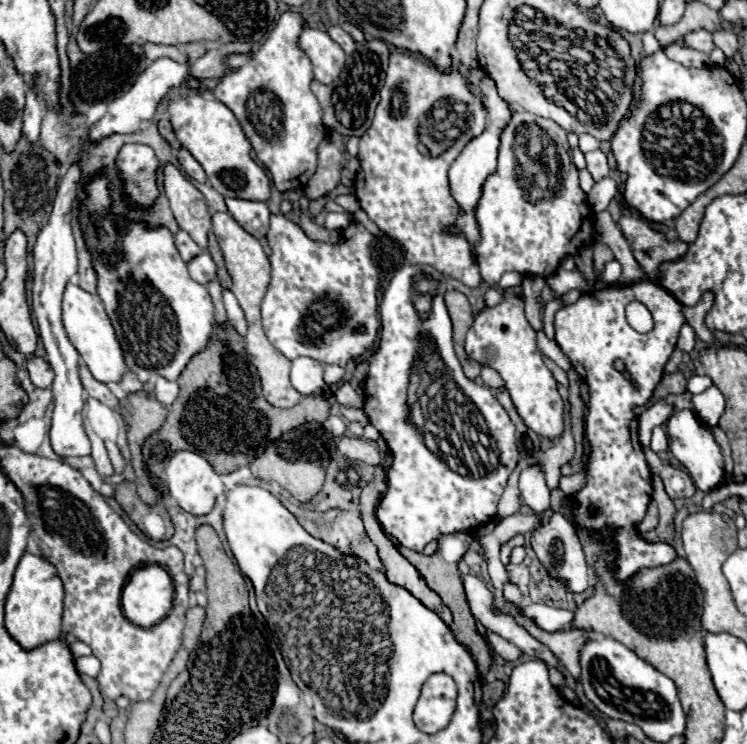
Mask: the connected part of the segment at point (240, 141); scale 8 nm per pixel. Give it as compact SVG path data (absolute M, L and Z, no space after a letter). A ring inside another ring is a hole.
M198 92L188 96L180 96L168 102L170 124L174 128L176 138L182 148L186 148L204 168L208 182L214 190L218 190L226 198L244 198L244 200L268 200L270 198L270 182L262 166L258 166L250 158L250 144L232 114L216 98L204 98Z

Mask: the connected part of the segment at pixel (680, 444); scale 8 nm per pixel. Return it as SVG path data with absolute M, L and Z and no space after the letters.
M676 410L666 422L666 432L668 432L668 442L670 442L672 454L688 470L688 474L698 490L710 492L712 488L716 488L724 482L724 462L722 462L720 446L716 444L712 430L706 428L692 410Z

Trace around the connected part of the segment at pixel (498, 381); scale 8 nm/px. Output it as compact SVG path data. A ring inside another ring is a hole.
M484 366L480 376L482 376L482 380L484 380L484 384L486 384L488 388L492 388L492 390L500 390L500 388L504 388L504 380L502 380L500 374L498 374L496 370L492 370L492 368Z

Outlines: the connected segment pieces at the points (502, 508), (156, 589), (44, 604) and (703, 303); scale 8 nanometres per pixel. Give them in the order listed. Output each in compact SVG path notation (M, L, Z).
M520 460L512 472L512 476L510 476L510 480L508 480L508 486L506 486L506 490L504 490L504 494L502 494L502 498L500 498L500 504L498 504L498 516L496 516L496 520L502 520L502 518L506 518L506 516L512 516L514 512L518 512L518 508L520 508L520 504L522 504L522 500L520 500L520 490L518 490L518 476L520 476L521 470L524 467L526 468L526 464Z
M152 564L138 570L140 570L140 584L142 584L144 598L140 600L134 598L136 594L128 592L128 586L126 586L122 592L122 608L130 622L142 628L150 628L158 624L170 612L174 588L164 568Z
M24 552L14 572L14 584L8 592L6 600L6 620L4 626L8 628L10 636L20 642L22 648L36 648L60 636L60 622L62 622L62 602L64 602L64 586L54 568L44 556Z
M700 300L696 306L692 306L692 308L682 308L682 314L684 314L684 318L686 318L686 324L690 324L692 328L694 328L694 332L698 334L698 338L700 340L704 340L706 344L710 344L710 342L714 342L714 336L712 336L712 332L708 330L708 326L704 324L704 316L708 314L708 310L710 310L710 302L708 300Z

